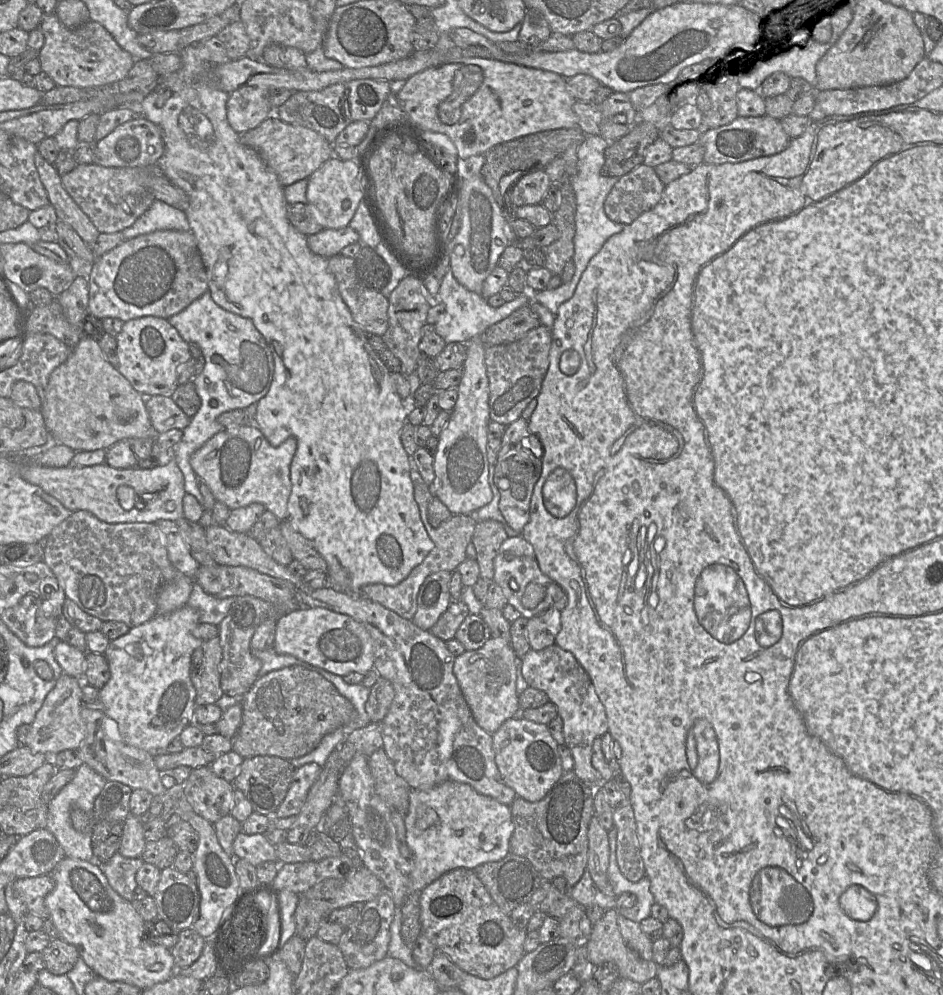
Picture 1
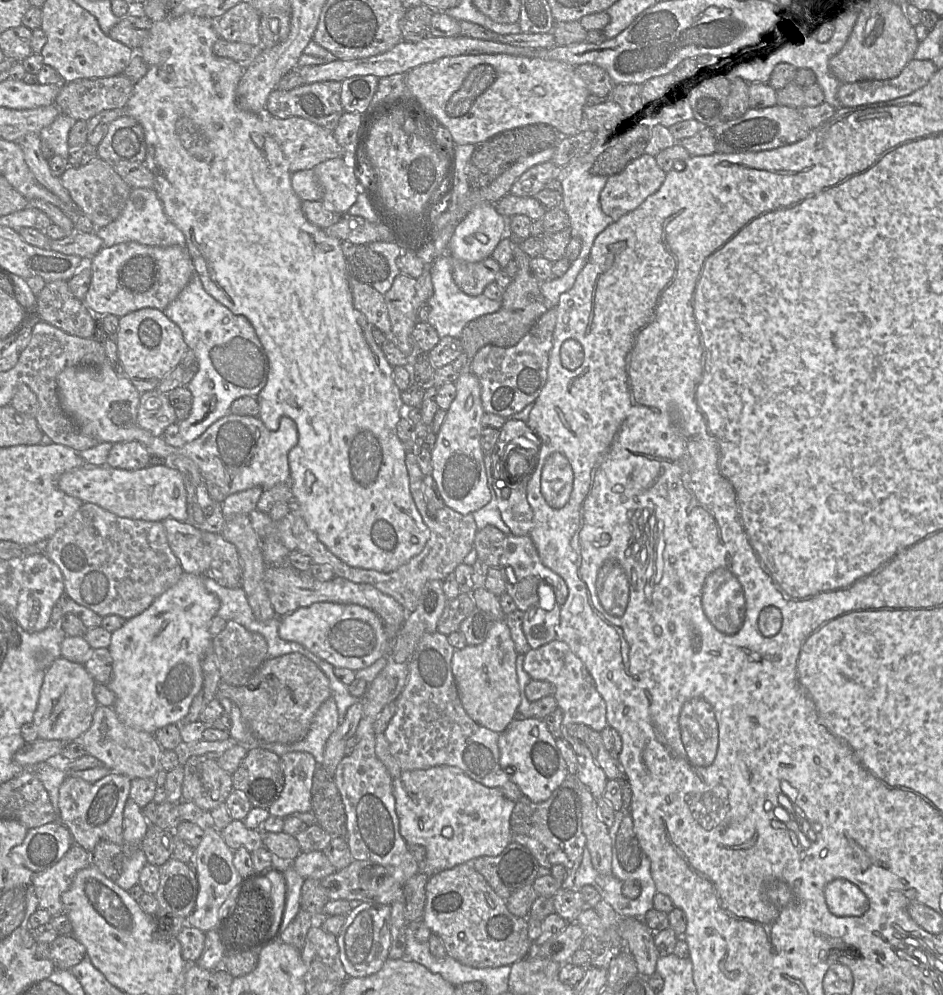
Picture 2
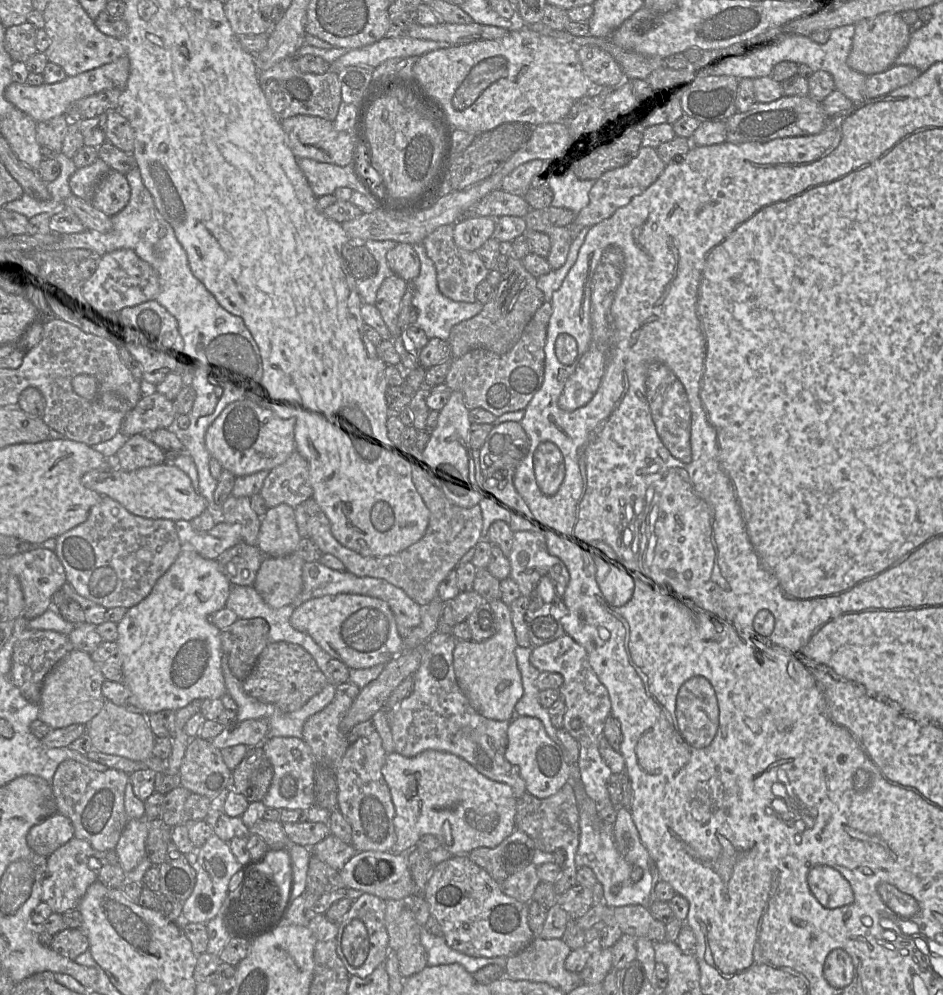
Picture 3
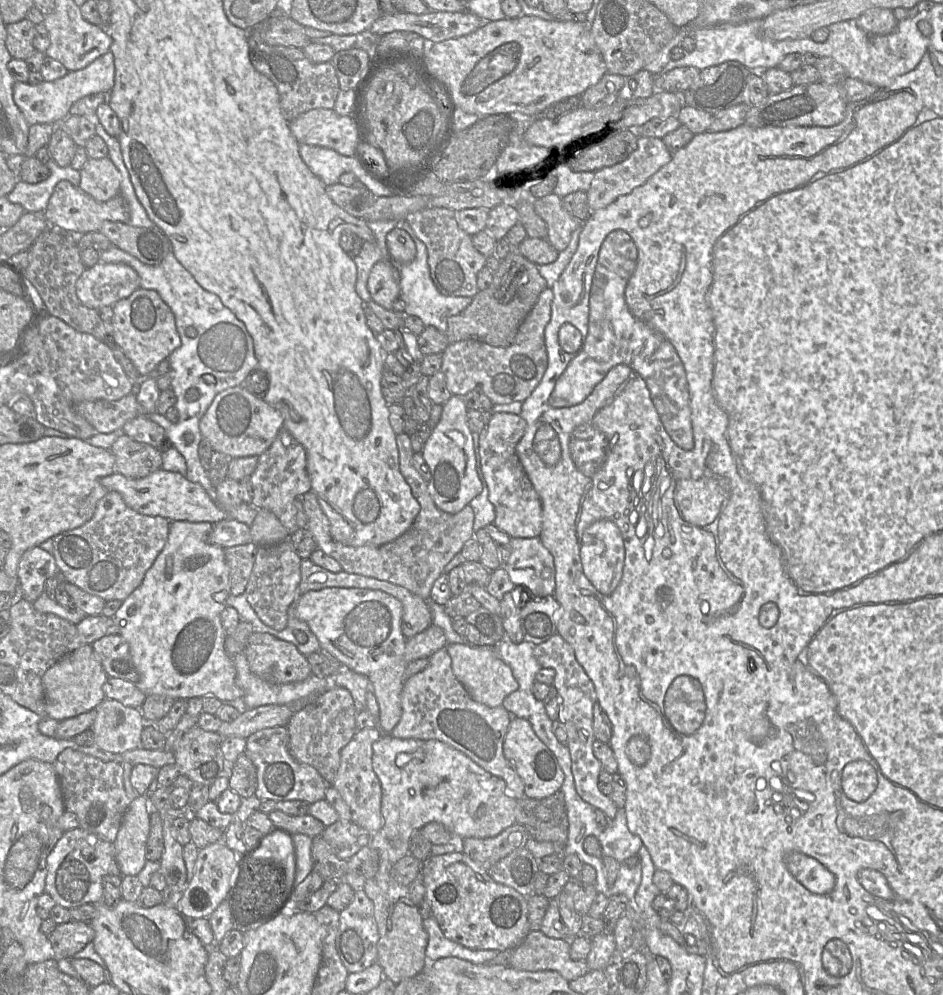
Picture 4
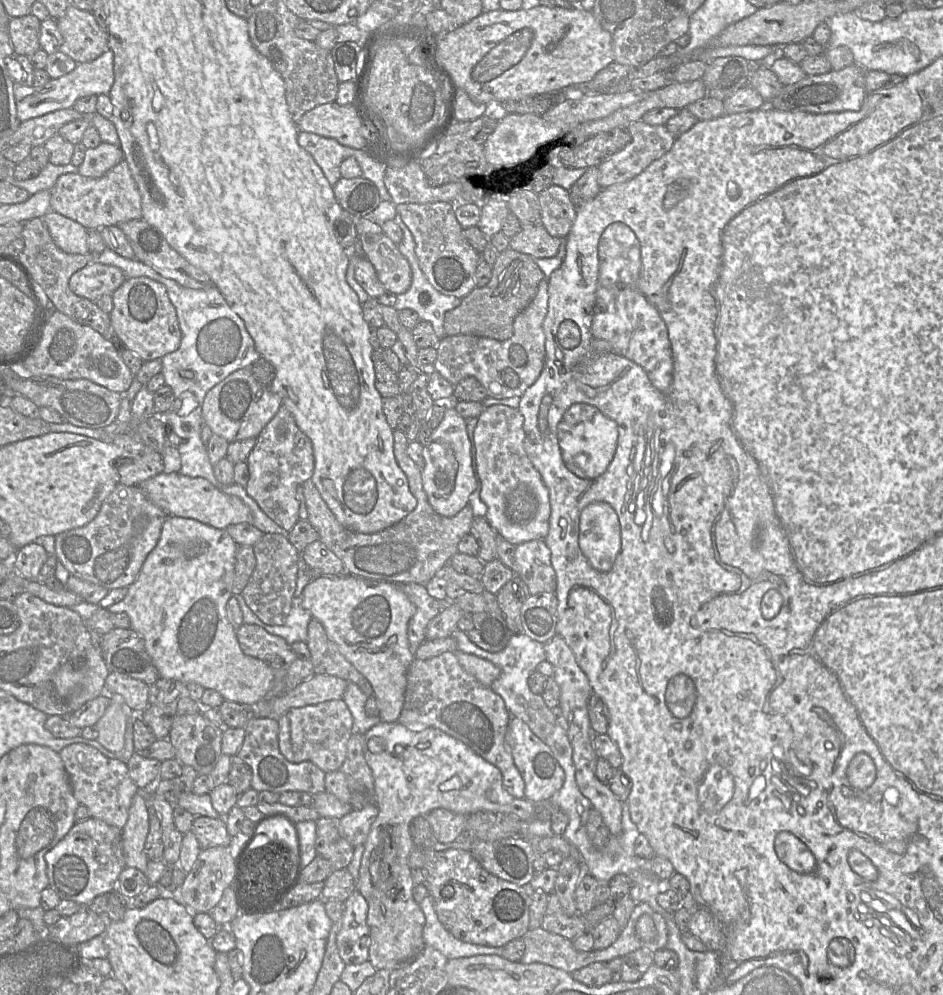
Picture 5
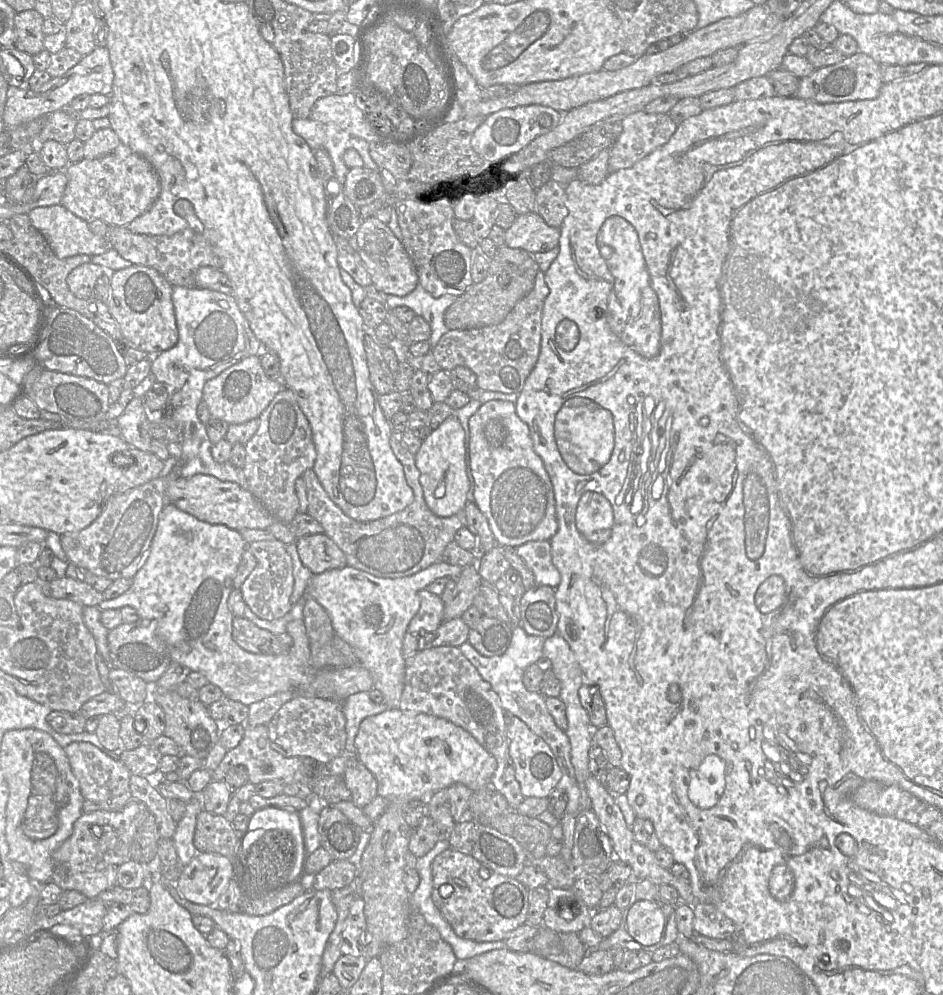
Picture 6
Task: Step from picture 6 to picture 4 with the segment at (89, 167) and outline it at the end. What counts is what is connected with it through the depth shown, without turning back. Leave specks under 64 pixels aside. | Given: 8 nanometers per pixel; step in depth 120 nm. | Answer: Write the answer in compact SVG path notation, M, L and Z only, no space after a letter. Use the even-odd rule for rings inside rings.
M66 180L56 185L44 215L52 227L83 234L99 231L105 221L127 223L130 218L128 206L120 194L106 202L98 202Z

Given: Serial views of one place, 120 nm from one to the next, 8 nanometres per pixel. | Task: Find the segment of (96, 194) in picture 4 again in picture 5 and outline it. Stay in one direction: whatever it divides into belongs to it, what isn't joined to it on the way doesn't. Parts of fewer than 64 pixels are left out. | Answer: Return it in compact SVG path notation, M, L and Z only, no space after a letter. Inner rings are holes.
M102 142L96 148L86 149L78 173L87 178L100 178L123 160L120 146Z

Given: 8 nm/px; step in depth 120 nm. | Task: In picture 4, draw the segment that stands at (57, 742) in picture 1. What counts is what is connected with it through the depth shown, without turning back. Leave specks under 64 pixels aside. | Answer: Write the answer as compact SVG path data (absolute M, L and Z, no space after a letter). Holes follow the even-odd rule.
M83 644L60 658L44 673L42 684L45 693L46 716L60 722L96 709L106 698L103 685L107 679L108 676L95 655L92 645Z

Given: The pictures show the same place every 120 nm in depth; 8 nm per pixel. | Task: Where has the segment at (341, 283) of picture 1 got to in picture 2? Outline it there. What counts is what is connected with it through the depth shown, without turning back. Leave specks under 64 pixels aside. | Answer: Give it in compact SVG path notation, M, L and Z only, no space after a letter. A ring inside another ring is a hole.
M350 272L349 286L353 296L354 307L360 311L367 321L381 330L387 339L391 335L391 323L384 295L372 286L361 283Z

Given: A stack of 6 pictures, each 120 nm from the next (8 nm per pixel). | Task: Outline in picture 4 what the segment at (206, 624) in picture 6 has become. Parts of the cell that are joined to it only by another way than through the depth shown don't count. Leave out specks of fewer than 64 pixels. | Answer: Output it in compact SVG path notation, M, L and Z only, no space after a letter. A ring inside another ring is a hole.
M171 521L163 550L140 586L122 602L113 617L120 628L119 634L129 645L139 674L136 685L146 696L165 695L175 700L215 696L223 703L243 697L242 690L235 683L235 666L225 649L227 636L221 622L221 613L231 595L229 567L225 548L208 542L212 527L210 522Z

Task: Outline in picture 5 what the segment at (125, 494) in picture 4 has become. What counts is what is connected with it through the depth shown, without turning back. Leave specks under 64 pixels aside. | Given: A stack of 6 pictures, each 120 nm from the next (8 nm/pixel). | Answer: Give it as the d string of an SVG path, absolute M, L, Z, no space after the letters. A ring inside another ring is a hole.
M162 472L136 486L142 489L150 502L168 516L191 518L217 529L226 529L230 525L240 523L252 524L252 512L242 499L223 493L205 478L192 478L179 472Z

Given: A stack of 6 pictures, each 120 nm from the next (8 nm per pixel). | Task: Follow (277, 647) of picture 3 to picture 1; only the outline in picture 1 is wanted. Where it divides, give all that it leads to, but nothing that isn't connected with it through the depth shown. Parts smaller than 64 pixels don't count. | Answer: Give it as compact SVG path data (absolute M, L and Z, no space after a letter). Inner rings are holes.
M300 665L258 677L242 700L242 722L232 739L232 750L242 758L277 756L291 760L318 747L329 733L346 725L355 714L353 704L319 673Z

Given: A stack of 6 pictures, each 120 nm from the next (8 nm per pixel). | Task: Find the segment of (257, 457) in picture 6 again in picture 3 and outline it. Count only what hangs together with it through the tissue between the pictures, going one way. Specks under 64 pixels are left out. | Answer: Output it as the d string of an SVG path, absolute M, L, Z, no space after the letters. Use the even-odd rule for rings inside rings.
M297 451L292 452L285 462L265 472L258 494L267 508L280 504L294 508L312 498L306 460Z

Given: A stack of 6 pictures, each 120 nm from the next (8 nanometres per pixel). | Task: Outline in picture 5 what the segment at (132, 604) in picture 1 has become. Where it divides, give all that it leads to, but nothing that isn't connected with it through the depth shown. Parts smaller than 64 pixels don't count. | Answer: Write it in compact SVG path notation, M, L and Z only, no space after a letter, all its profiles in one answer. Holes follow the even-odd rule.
M119 484L103 501L96 517L85 526L55 536L55 556L69 573L108 590L128 588L138 577L148 554L155 548L167 514L148 500L139 486Z

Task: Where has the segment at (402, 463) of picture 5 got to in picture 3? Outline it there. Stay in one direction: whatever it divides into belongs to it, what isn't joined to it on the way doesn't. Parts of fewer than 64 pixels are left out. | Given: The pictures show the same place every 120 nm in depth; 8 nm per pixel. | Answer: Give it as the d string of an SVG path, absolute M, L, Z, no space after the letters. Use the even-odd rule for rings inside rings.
M406 439L405 441L400 442L400 453L406 475L429 511L429 522L424 535L416 543L403 551L384 557L362 556L359 553L342 546L333 537L330 522L314 499L307 499L302 504L307 515L307 537L313 541L322 554L331 554L335 556L343 563L344 570L355 576L373 577L387 581L395 587L400 588L411 600L422 607L428 604L437 595L439 584L453 569L456 568L461 557L470 549L475 548L477 543L482 539L482 518L479 507L460 508L451 505L441 497L436 486L432 486L429 483L423 483L419 471L419 462L414 455L414 444L411 440Z

